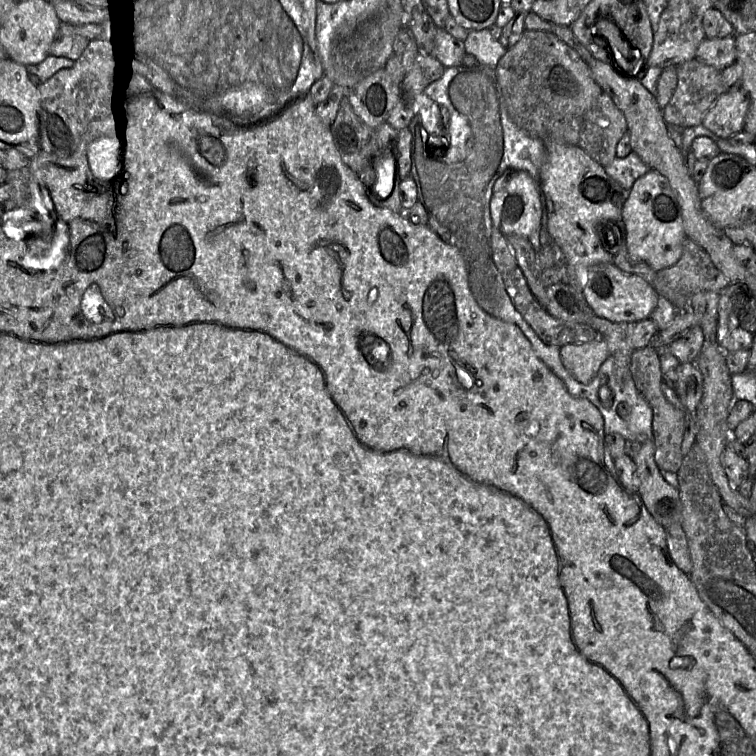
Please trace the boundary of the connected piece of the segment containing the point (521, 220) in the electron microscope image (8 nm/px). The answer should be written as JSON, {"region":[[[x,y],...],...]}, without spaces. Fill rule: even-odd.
{"region":[[[516,171],[502,191],[493,193],[490,216],[493,227],[499,229],[504,236],[529,238],[541,225],[542,202],[538,180],[526,171]]]}

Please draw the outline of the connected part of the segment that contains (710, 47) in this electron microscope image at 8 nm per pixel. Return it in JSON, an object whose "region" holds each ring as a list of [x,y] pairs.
{"region":[[[735,36],[705,38],[697,48],[695,59],[718,70],[731,66],[736,61]]]}

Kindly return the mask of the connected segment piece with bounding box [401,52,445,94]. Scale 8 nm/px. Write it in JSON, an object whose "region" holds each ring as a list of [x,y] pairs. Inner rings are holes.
{"region":[[[420,52],[401,84],[403,92],[418,94],[439,79],[445,67],[434,56]]]}

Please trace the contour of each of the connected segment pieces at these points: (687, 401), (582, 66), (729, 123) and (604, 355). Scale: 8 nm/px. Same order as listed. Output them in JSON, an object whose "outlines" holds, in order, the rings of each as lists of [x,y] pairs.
{"outlines":[[[[680,363],[674,370],[674,390],[686,412],[695,413],[703,395],[703,375],[695,363]]],[[[525,30],[515,45],[506,49],[495,68],[496,79],[510,119],[530,136],[545,142],[580,147],[602,167],[612,163],[616,147],[628,132],[623,112],[594,80],[581,56],[552,32]]],[[[732,86],[716,100],[701,125],[721,138],[728,138],[743,131],[749,106],[748,92]]],[[[601,337],[584,343],[569,343],[560,348],[564,367],[581,383],[590,382],[609,356],[608,343]]]]}

